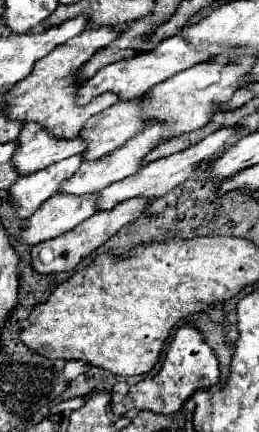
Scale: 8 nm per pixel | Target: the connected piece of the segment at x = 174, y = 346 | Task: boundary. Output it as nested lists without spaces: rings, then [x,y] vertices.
[[[184,324],[176,330],[176,336],[172,338],[166,350],[166,358],[160,372],[154,378],[144,378],[142,382],[134,384],[130,392],[124,396],[124,400],[112,406],[112,412],[120,416],[130,408],[136,408],[136,410],[154,410],[158,414],[174,414],[184,406],[184,402],[196,390],[210,388],[218,380],[220,380],[220,370],[214,350],[206,344],[202,332],[194,324]]]

